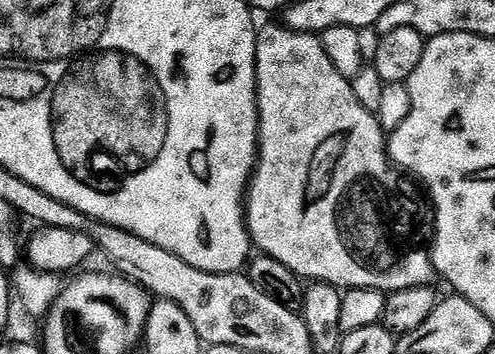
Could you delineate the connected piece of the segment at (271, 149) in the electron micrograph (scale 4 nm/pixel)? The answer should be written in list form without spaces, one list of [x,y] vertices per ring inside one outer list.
[[[278,24],[262,27],[257,34],[257,113],[261,139],[257,167],[249,181],[247,193],[247,223],[256,251],[276,260],[281,259],[283,266],[300,276],[302,281],[333,284],[342,290],[374,288],[388,294],[429,286],[429,283],[435,280],[433,257],[429,249],[431,233],[435,228],[435,213],[430,201],[408,175],[402,174],[395,167],[387,147],[386,130],[382,128],[376,115],[369,113],[359,104],[351,81],[339,74],[339,70],[335,70],[335,65],[331,58],[327,58],[327,50],[323,50],[320,39],[316,35],[294,32],[292,28]]]

